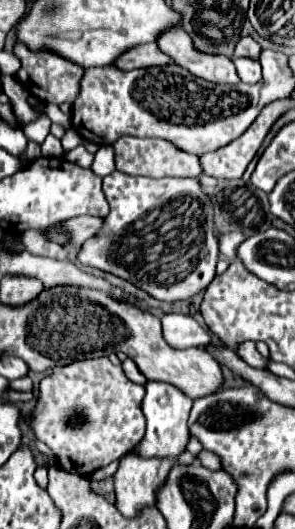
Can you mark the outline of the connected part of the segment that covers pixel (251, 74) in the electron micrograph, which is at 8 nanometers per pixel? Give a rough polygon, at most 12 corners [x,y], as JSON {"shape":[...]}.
{"shape":[[235,57],[237,73],[243,83],[261,79],[259,61]]}

